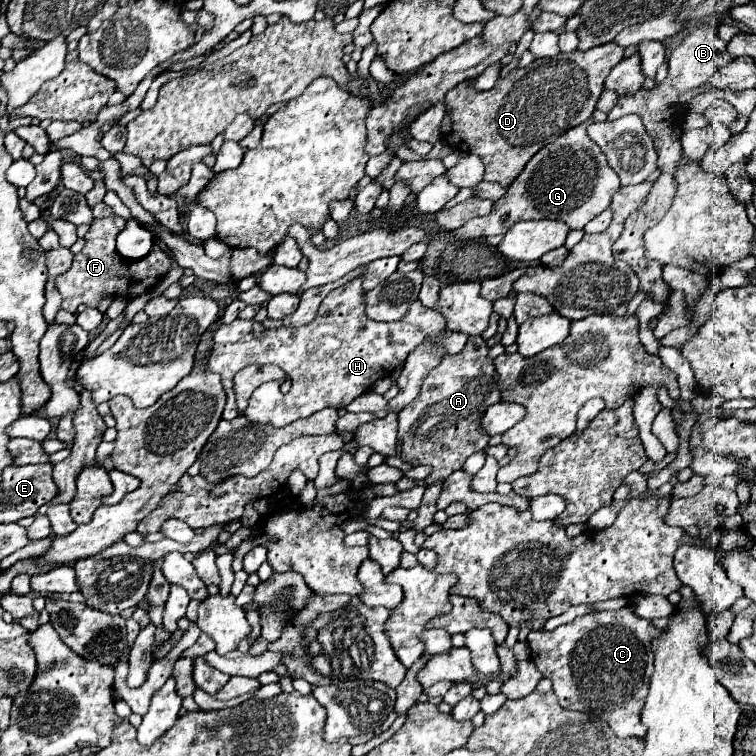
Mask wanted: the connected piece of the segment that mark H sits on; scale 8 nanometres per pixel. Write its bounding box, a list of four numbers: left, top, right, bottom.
[208,277,444,427]

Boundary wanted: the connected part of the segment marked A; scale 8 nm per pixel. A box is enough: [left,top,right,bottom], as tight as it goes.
[398,337,502,487]

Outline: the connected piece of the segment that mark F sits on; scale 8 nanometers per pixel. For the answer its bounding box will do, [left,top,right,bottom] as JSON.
[56,215,170,313]

